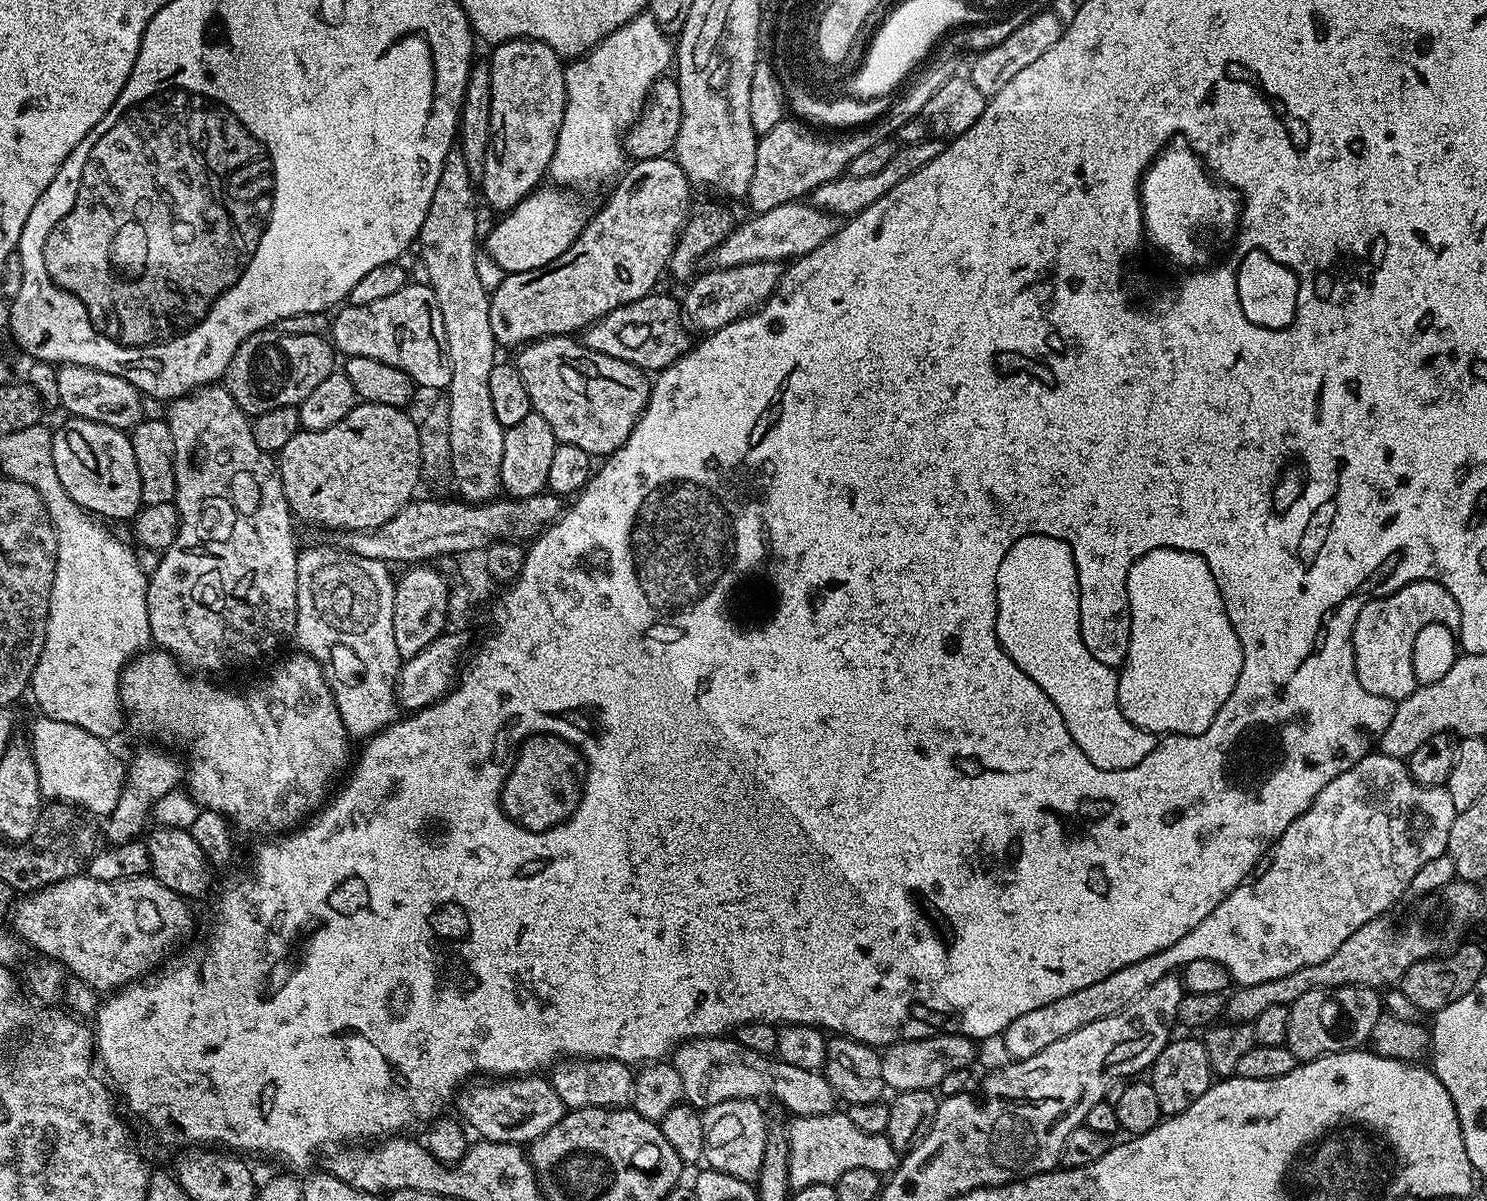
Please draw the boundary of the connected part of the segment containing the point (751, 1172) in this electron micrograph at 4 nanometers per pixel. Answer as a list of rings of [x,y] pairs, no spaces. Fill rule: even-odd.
[[[755,1099],[723,1100],[713,1108],[703,1109],[704,1158],[709,1169],[746,1181],[755,1181],[762,1170],[762,1153],[766,1150],[766,1138],[770,1131],[768,1120]]]

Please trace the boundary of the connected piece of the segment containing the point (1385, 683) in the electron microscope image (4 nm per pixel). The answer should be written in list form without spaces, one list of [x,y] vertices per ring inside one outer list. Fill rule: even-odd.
[[[1420,579],[1408,584],[1397,582],[1391,586],[1378,586],[1374,596],[1363,604],[1352,631],[1352,649],[1355,652],[1358,682],[1375,697],[1384,697],[1393,702],[1406,699],[1418,687],[1416,672],[1413,670],[1413,650],[1418,634],[1428,627],[1445,628],[1456,634],[1459,633],[1462,620],[1464,613],[1458,608],[1458,602],[1454,601],[1454,596],[1446,590],[1444,584],[1436,580]]]

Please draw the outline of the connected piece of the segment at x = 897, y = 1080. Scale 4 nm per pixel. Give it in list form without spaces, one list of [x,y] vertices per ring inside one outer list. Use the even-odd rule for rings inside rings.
[[[939,1032],[936,1036],[927,1036],[917,1040],[899,1040],[883,1049],[882,1078],[893,1093],[910,1090],[932,1090],[954,1070],[971,1069],[977,1059],[976,1044],[971,1036],[960,1036],[957,1032]]]

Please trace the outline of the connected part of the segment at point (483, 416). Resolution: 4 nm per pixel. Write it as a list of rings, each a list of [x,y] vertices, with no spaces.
[[[453,150],[442,166],[442,175],[438,177],[438,187],[434,190],[434,198],[430,202],[430,210],[426,210],[426,222],[422,222],[422,230],[418,237],[418,249],[424,259],[424,268],[428,271],[426,283],[434,290],[438,298],[438,306],[442,310],[442,322],[446,330],[448,343],[448,361],[452,363],[452,377],[446,392],[450,406],[450,454],[452,455],[452,477],[456,488],[465,501],[482,504],[497,499],[501,491],[500,471],[502,470],[502,446],[505,429],[494,414],[494,406],[490,402],[490,370],[498,362],[498,345],[494,338],[494,330],[490,330],[489,289],[482,286],[482,278],[478,278],[476,258],[476,236],[478,237],[478,215],[476,216],[476,200],[478,204],[478,188],[474,185],[474,177],[468,169],[468,160],[463,151]]]

